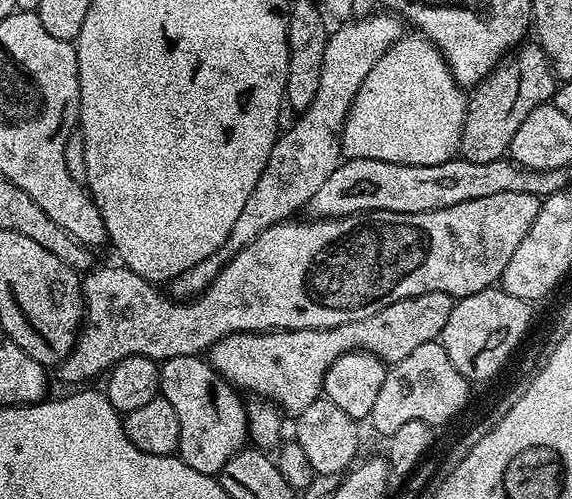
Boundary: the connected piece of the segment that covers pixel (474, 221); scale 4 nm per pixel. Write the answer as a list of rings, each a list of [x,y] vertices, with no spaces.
[[[501,191],[497,195],[485,195],[485,199],[469,199],[469,203],[457,203],[457,207],[445,207],[437,211],[421,211],[420,213],[377,211],[376,213],[354,213],[348,217],[311,219],[307,220],[308,222],[299,221],[300,219],[288,219],[261,231],[261,235],[257,235],[257,239],[253,239],[253,243],[241,247],[241,251],[237,251],[237,255],[233,255],[229,259],[229,263],[225,263],[225,267],[217,275],[217,279],[213,279],[213,283],[209,283],[209,287],[202,295],[194,299],[184,300],[182,303],[172,299],[164,290],[163,294],[159,290],[162,288],[158,284],[147,281],[122,263],[107,265],[104,269],[92,268],[81,281],[85,316],[79,332],[79,340],[75,342],[75,350],[57,367],[57,373],[59,373],[61,380],[78,386],[80,383],[90,382],[87,380],[97,376],[98,373],[100,375],[106,374],[111,366],[126,357],[141,355],[153,359],[156,363],[162,363],[174,357],[194,357],[210,350],[212,345],[225,339],[228,333],[271,333],[274,329],[332,329],[345,323],[369,319],[369,315],[377,315],[377,311],[381,311],[401,299],[425,295],[429,291],[441,291],[456,299],[477,295],[477,291],[492,288],[502,278],[513,251],[517,251],[521,239],[525,239],[525,231],[529,231],[533,219],[537,219],[539,202],[540,198],[528,193]]]

